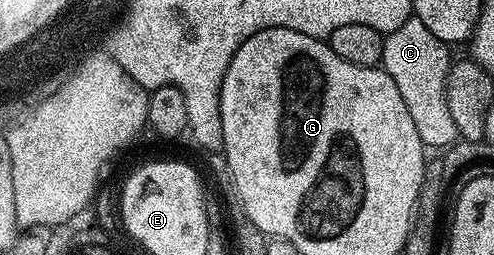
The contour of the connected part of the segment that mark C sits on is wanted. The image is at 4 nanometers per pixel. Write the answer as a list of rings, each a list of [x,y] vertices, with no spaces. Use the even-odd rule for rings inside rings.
[[[415,16],[408,18],[402,28],[387,35],[384,40],[384,60],[382,68],[398,84],[398,92],[402,92],[402,100],[406,100],[406,108],[410,108],[410,117],[414,120],[414,128],[418,128],[418,136],[425,147],[440,146],[447,148],[457,141],[456,124],[458,118],[452,114],[448,103],[448,70],[454,63],[453,56],[448,55],[449,43],[438,40],[422,20]]]

